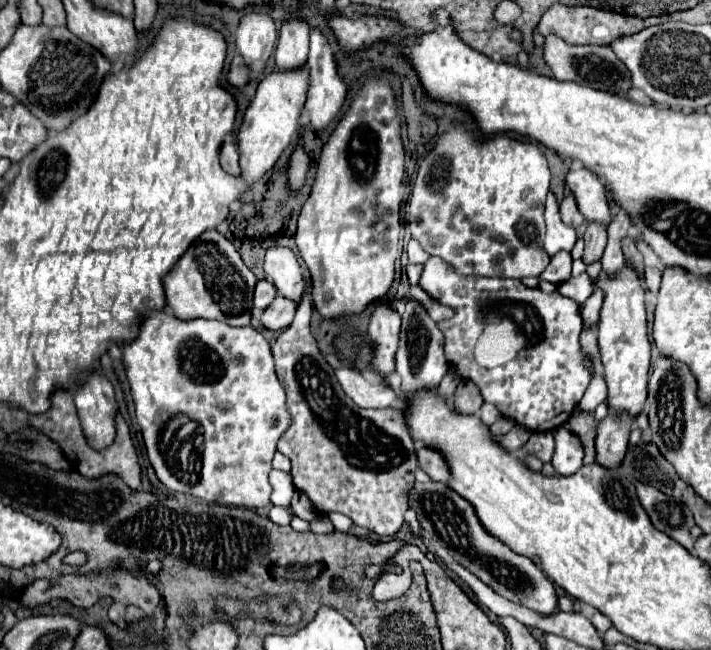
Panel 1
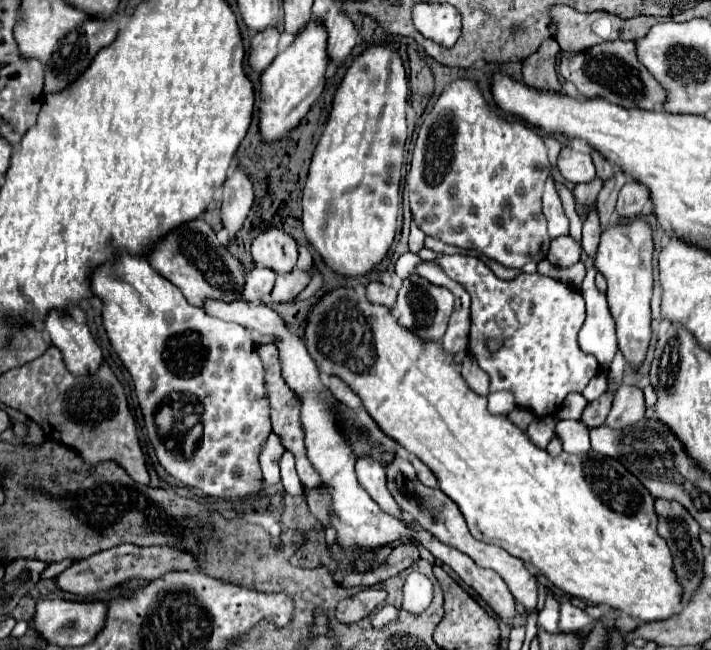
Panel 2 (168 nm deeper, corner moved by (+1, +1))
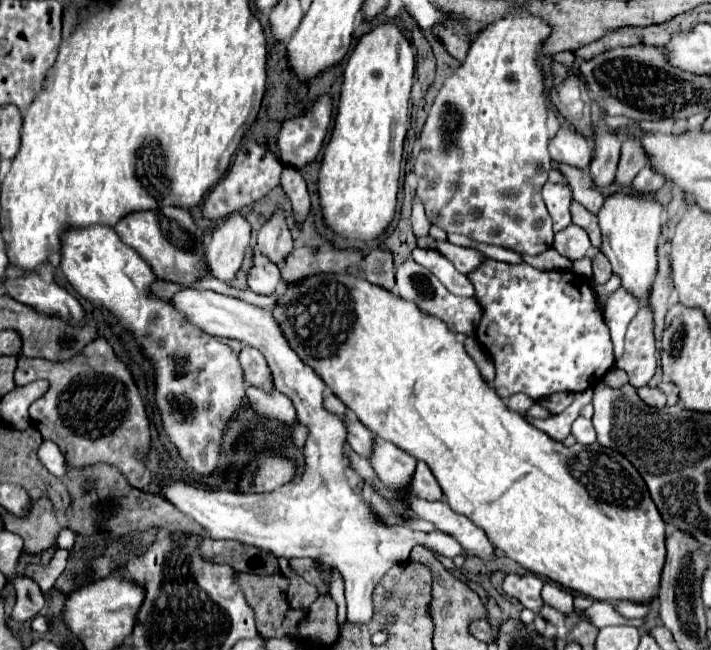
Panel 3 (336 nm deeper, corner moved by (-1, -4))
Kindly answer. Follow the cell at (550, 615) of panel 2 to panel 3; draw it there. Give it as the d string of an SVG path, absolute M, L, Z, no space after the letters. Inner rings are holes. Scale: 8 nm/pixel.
M546 582L546 584L544 584L542 598L544 598L546 604L554 606L554 608L560 610L562 614L572 612L572 592L566 590L564 586L556 584L556 582Z

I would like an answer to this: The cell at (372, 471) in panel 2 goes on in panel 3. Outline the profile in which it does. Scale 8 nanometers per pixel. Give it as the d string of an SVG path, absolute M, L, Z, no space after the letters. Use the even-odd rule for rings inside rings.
M348 414L342 416L344 426L348 428L348 444L354 448L354 452L368 456L372 452L372 432L360 424L360 420L350 418Z

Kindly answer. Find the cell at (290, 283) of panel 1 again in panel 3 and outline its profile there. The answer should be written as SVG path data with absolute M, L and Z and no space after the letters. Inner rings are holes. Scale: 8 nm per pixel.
M276 208L270 220L266 220L258 230L258 250L266 260L274 264L280 264L282 260L286 260L286 256L290 256L292 234L286 226L284 208Z

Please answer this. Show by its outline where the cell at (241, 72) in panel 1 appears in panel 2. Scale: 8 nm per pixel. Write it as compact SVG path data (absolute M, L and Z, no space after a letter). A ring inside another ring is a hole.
M270 27L262 33L256 33L250 41L250 57L248 57L248 65L256 71L262 73L278 55L276 47L278 47L278 39L280 39L280 31L276 27Z

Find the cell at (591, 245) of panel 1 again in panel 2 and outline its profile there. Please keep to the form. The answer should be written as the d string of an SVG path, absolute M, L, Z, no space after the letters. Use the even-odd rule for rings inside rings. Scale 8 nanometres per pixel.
M616 171L616 175L604 183L602 191L598 193L598 199L596 199L596 213L600 217L600 229L604 231L610 223L610 217L614 213L614 207L616 207L616 197L618 197L618 191L622 189L622 185L628 181L628 177L620 171Z

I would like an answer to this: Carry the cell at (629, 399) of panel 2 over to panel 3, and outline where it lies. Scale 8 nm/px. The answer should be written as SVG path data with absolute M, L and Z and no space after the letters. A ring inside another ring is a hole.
M644 386L638 390L640 398L652 406L652 408L664 408L666 406L666 394L660 390L660 388L650 388L650 386Z

